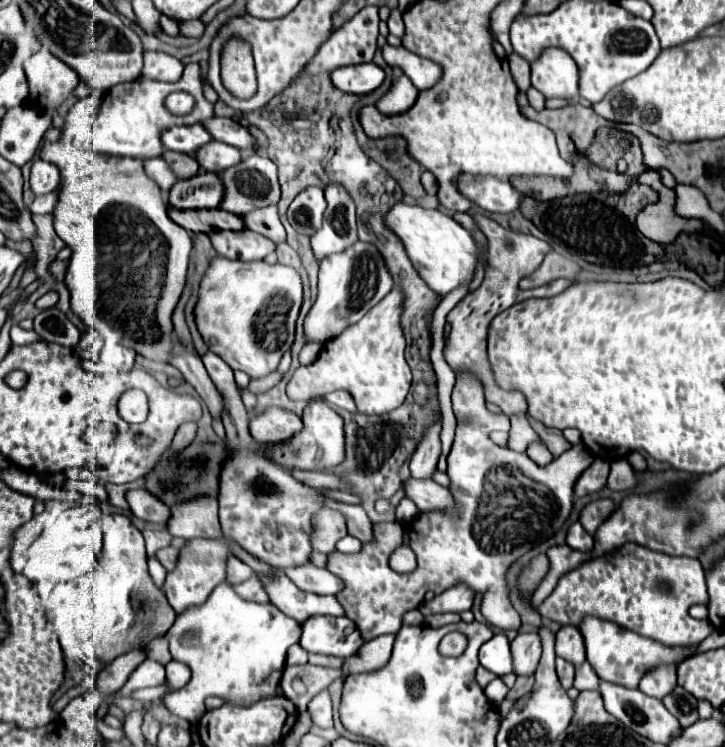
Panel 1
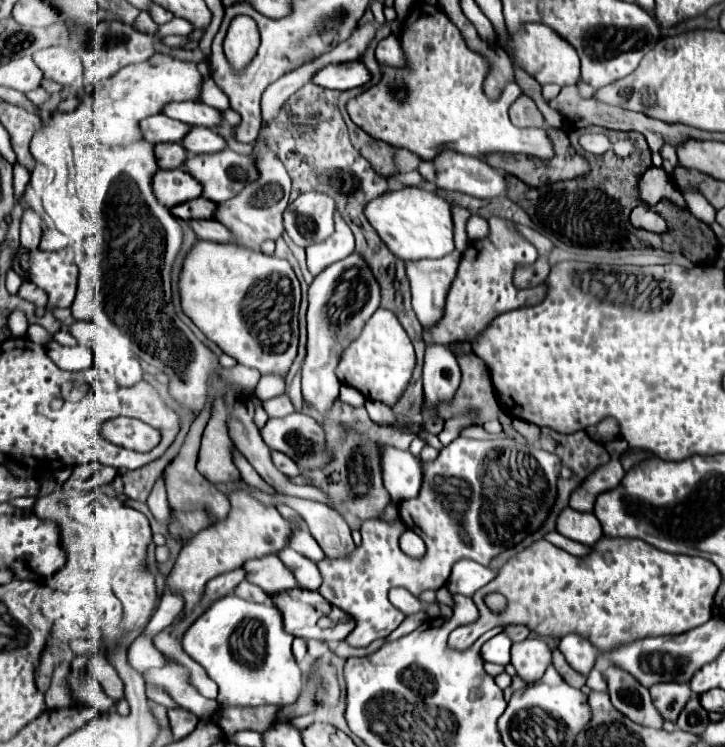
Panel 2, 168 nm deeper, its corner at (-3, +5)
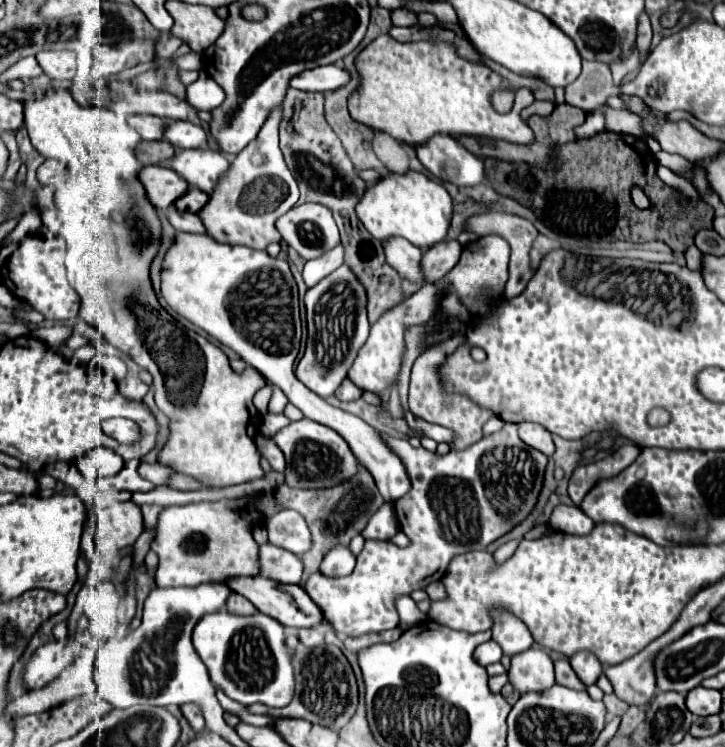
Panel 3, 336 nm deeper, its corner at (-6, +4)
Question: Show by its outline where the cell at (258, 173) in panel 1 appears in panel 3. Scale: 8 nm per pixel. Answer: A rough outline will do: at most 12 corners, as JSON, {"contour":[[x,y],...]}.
{"contour":[[176,150],[168,166],[210,194],[228,170],[218,150]]}

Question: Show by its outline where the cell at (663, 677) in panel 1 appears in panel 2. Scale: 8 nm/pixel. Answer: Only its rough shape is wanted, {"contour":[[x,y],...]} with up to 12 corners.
{"contour":[[657,683],[649,687],[655,707],[675,721],[691,697],[689,685]]}

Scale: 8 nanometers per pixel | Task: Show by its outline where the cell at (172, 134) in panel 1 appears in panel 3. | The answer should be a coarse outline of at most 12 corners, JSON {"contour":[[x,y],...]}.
{"contour":[[132,116],[130,122],[144,140],[160,140],[162,118]]}

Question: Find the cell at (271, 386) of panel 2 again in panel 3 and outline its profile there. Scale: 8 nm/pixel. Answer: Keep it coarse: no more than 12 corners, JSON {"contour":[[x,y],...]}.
{"contour":[[274,386],[268,412],[282,412],[288,398]]}

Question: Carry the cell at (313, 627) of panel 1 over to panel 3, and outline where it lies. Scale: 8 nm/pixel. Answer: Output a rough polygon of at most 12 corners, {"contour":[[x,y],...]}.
{"contour":[[228,578],[258,612],[284,626],[324,620],[300,586],[258,578]]}

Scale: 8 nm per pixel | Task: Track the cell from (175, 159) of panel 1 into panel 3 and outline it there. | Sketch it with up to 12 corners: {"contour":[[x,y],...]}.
{"contour":[[166,140],[140,142],[136,158],[142,166],[168,162],[174,146]]}

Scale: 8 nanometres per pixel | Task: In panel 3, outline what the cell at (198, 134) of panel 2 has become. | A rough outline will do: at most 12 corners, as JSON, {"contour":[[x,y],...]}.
{"contour":[[168,122],[164,140],[176,148],[200,148],[206,132],[192,122]]}

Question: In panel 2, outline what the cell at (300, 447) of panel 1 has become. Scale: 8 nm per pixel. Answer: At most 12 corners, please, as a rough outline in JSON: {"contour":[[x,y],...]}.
{"contour":[[359,253],[309,287],[303,399],[325,415],[335,367],[381,303]]}

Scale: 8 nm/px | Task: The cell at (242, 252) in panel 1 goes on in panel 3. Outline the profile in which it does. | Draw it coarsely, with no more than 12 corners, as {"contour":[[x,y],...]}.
{"contour":[[166,212],[168,222],[182,232],[204,232],[196,214]]}

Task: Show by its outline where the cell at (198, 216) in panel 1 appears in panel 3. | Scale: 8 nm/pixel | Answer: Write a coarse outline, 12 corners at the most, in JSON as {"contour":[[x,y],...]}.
{"contour":[[190,186],[184,198],[178,198],[174,206],[182,212],[198,212],[208,194]]}

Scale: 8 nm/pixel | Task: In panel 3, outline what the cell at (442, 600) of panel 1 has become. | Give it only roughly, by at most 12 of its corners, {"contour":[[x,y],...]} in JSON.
{"contour":[[510,540],[494,552],[498,562],[514,554],[520,540]]}

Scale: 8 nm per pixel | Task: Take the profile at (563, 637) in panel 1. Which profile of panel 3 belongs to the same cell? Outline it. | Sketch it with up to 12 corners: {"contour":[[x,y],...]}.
{"contour":[[590,652],[570,658],[578,678],[592,686],[602,674],[602,664]]}

